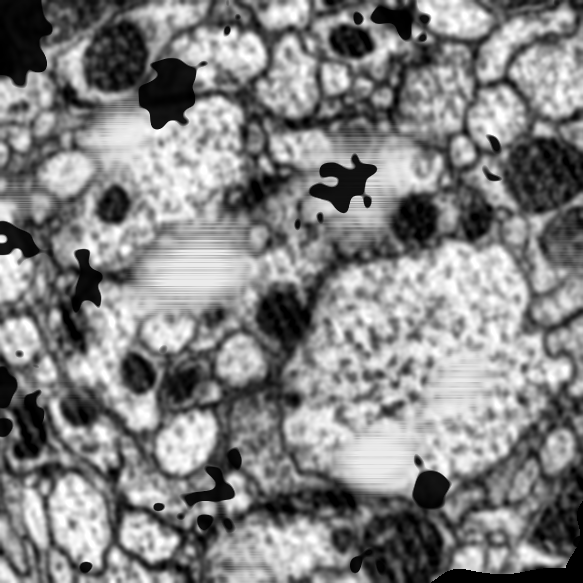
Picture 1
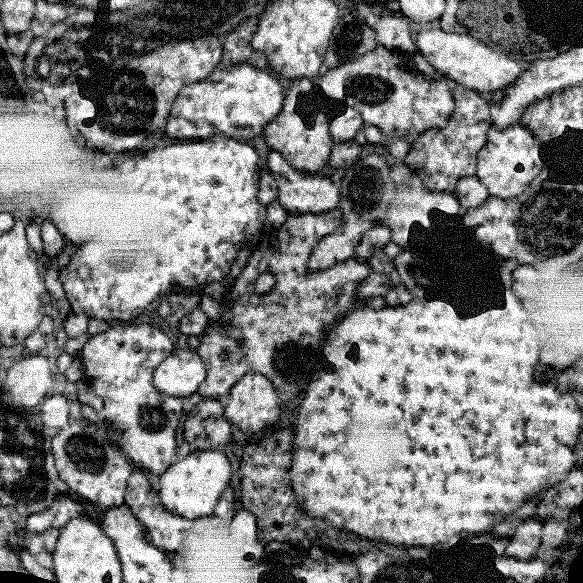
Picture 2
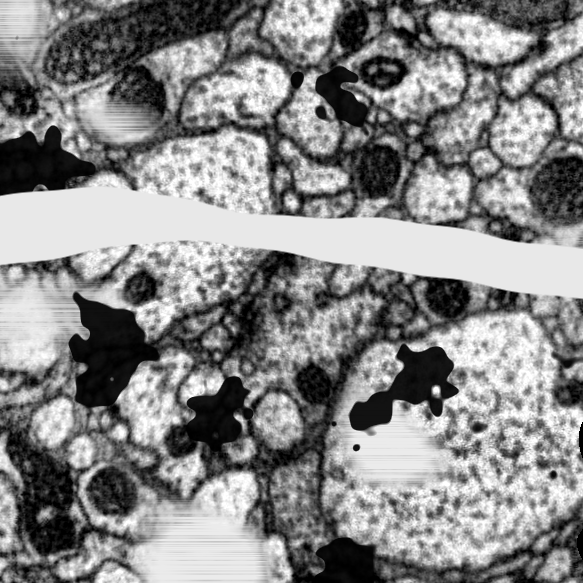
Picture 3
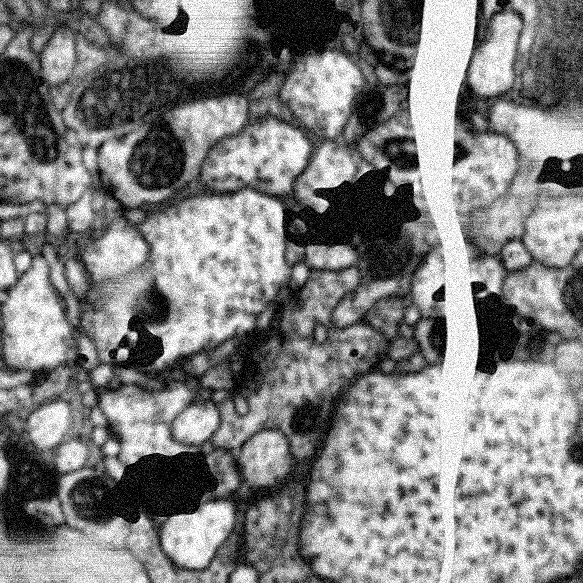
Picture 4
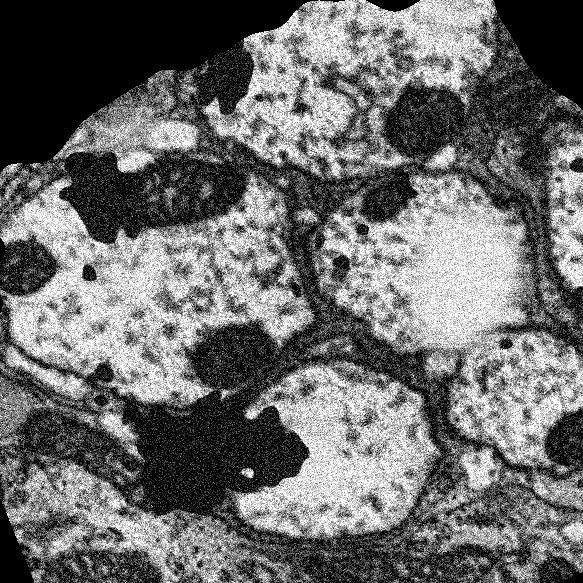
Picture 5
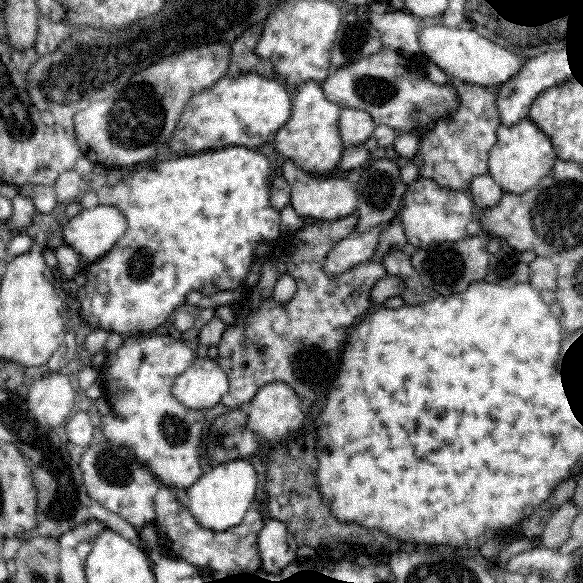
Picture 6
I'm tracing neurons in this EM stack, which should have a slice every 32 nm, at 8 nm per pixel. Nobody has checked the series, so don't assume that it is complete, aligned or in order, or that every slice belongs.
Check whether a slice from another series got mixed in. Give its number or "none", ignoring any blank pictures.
5

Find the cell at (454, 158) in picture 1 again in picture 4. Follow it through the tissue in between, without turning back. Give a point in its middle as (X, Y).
(516, 257)

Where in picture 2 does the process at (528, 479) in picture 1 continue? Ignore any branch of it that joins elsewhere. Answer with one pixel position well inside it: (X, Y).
(527, 542)

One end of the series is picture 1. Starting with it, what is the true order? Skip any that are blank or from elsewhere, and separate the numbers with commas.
1, 6, 2, 3, 4

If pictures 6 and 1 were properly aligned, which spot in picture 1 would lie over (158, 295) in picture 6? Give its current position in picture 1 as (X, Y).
(130, 238)

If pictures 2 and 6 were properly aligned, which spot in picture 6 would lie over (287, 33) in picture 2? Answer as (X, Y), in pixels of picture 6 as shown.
(292, 39)

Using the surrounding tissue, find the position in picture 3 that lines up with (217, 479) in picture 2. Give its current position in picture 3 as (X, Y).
(245, 501)

